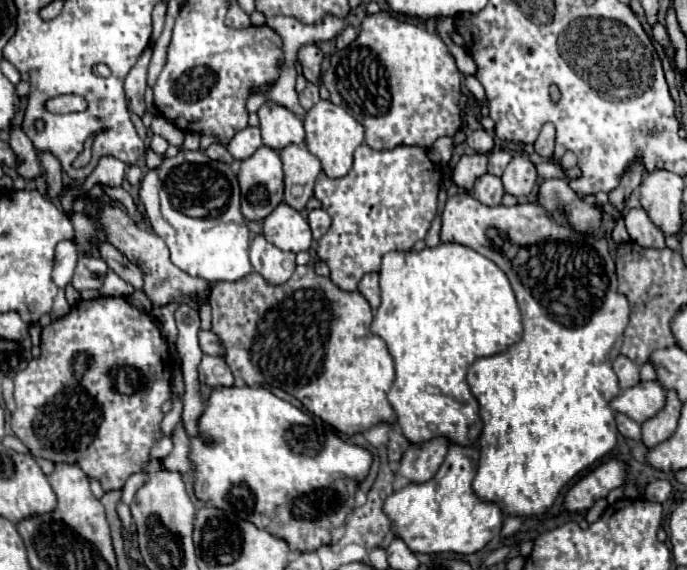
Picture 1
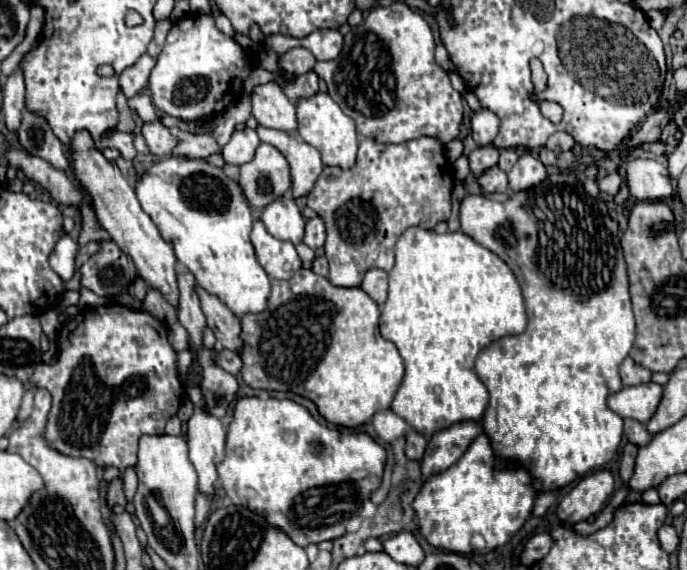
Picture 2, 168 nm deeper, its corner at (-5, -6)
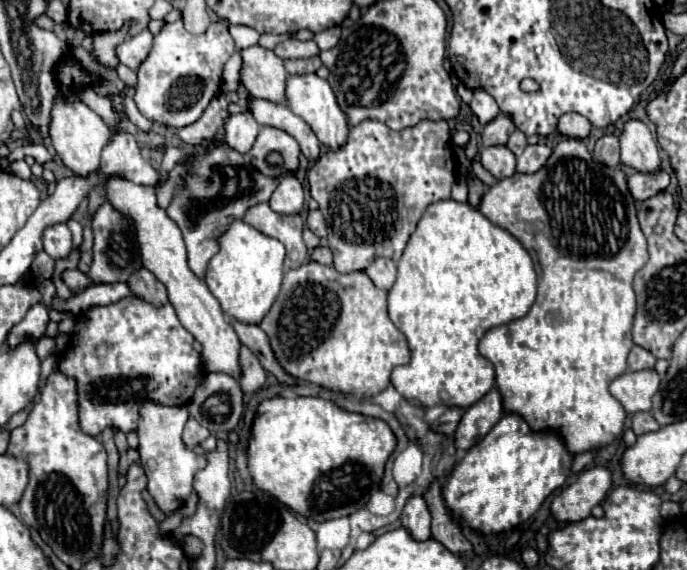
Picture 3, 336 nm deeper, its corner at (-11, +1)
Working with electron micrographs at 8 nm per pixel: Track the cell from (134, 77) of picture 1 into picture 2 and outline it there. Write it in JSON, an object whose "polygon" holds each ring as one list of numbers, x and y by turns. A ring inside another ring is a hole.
{"polygon":[[144,53,142,57,138,57,138,61,130,69,124,69,118,75,120,87,122,87,126,97,132,97,134,93,140,93,140,91,148,89,146,83,148,83,148,75,154,69,154,65,156,65,156,59,150,57,148,53]]}

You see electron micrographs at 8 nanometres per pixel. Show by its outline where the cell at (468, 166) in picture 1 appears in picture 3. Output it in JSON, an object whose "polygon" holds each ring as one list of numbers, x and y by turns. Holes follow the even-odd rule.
{"polygon":[[500,114,500,118,492,120,490,124,484,126,482,130,482,146,504,146,510,138,510,134,514,132,512,120,506,114]]}

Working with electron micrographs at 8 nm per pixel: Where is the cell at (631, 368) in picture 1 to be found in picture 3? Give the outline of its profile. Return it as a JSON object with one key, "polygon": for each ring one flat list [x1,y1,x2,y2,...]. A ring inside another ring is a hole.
{"polygon":[[634,346,630,350,628,370,646,370,646,368,654,368,654,364,656,364,656,358,648,350,644,350,640,346]]}

